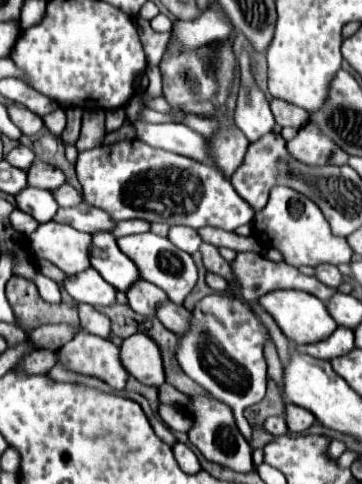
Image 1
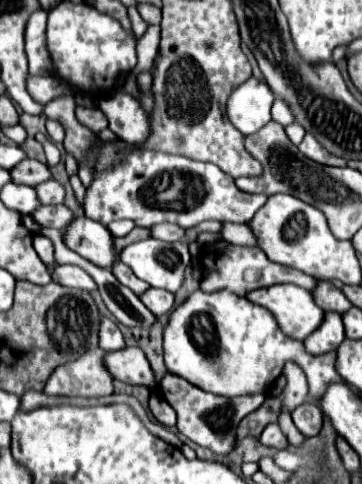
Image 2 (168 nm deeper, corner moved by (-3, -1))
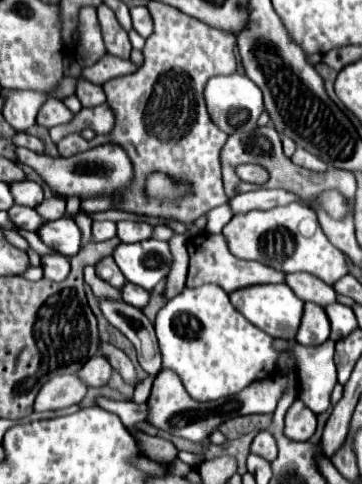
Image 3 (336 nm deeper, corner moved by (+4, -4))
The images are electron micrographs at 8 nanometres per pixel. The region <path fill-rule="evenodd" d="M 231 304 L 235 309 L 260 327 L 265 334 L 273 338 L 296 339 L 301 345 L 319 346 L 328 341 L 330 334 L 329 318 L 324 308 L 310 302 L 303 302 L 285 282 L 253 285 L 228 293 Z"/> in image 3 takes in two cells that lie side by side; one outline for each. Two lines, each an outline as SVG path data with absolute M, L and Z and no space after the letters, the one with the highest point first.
M285 282L253 285L232 291L228 296L231 304L247 321L253 323L255 327L260 327L270 337L291 340L296 336L303 315L304 302Z
M304 302L301 323L294 337L296 342L305 346L319 346L328 341L329 334L329 318L324 308L314 303Z

